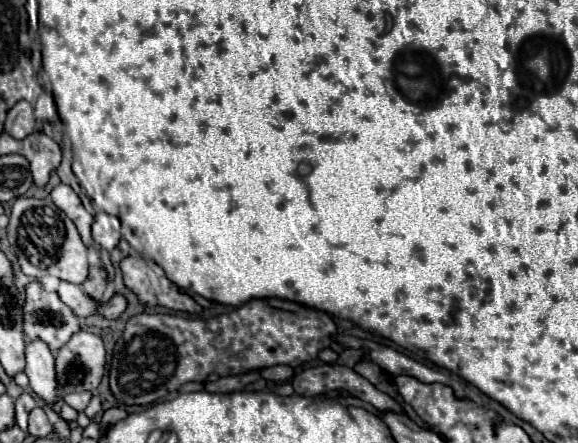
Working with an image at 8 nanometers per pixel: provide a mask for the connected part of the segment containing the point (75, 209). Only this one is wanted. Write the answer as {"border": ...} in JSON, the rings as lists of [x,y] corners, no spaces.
{"border":[[[59,184],[59,186],[55,186],[53,192],[51,192],[51,200],[75,222],[75,226],[77,226],[77,230],[79,230],[79,234],[81,234],[81,240],[83,240],[87,246],[99,250],[99,246],[95,244],[95,240],[91,238],[89,228],[87,228],[87,222],[91,222],[91,214],[83,208],[79,196],[77,196],[71,188],[67,188],[67,184]]]}

